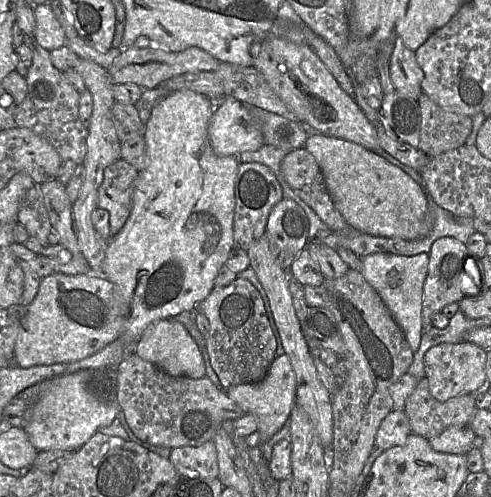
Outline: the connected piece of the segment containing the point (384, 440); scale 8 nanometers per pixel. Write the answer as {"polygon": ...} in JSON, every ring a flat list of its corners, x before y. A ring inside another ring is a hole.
{"polygon":[[392,410,381,422,376,434,375,448,385,451,403,445,412,434,405,410]]}

